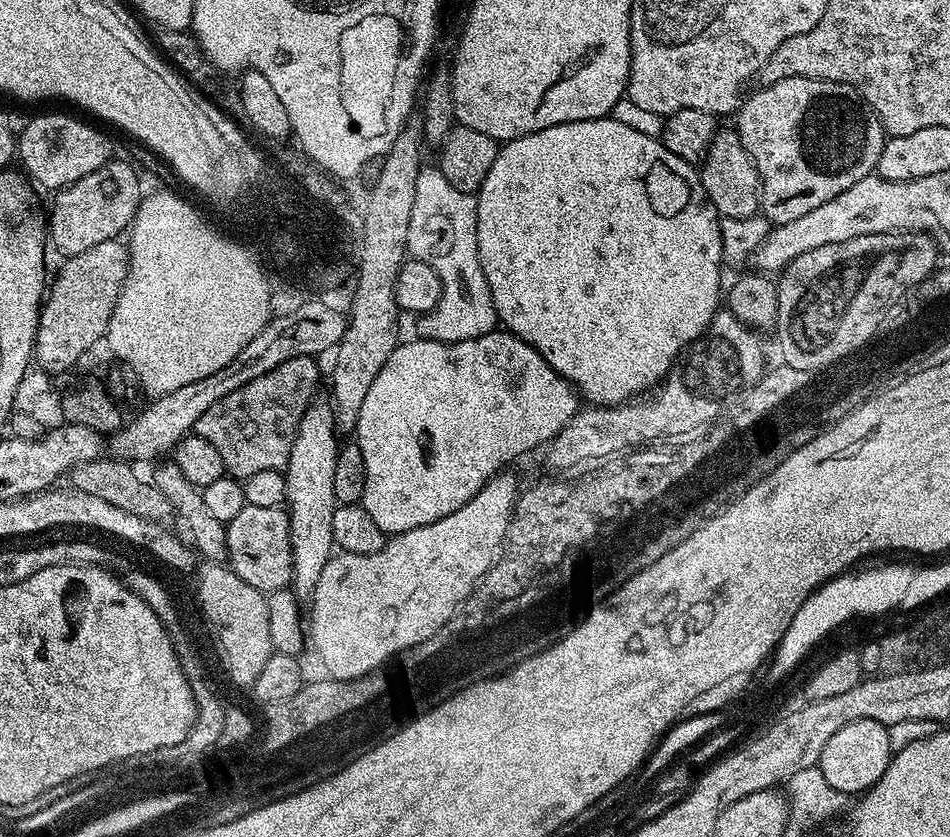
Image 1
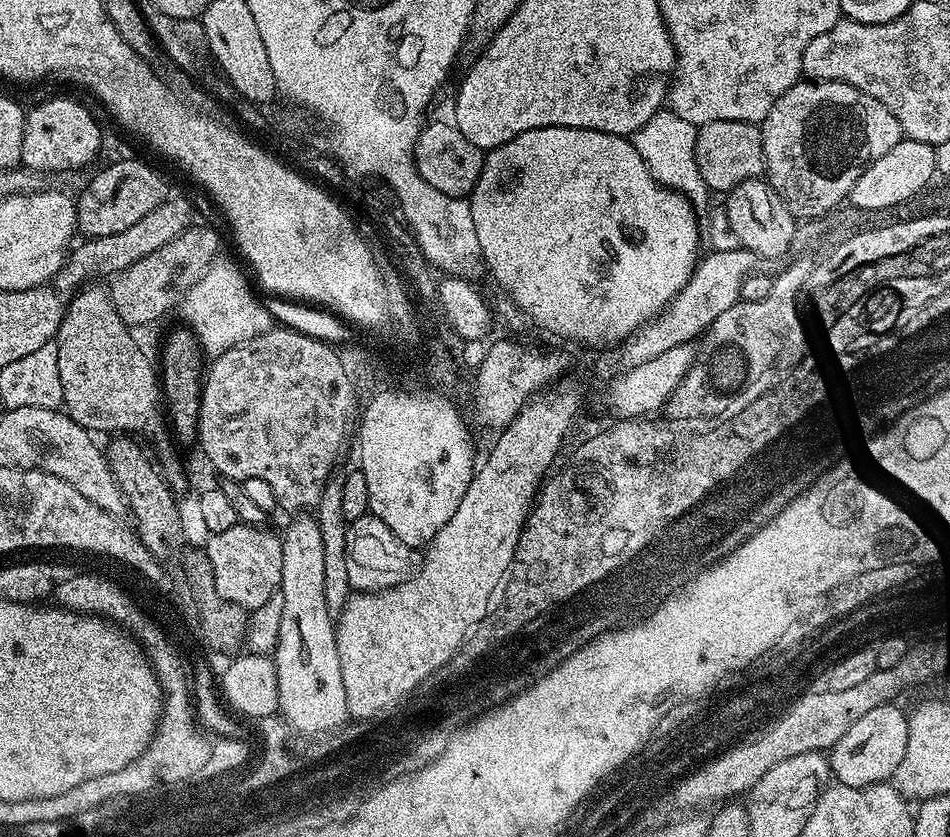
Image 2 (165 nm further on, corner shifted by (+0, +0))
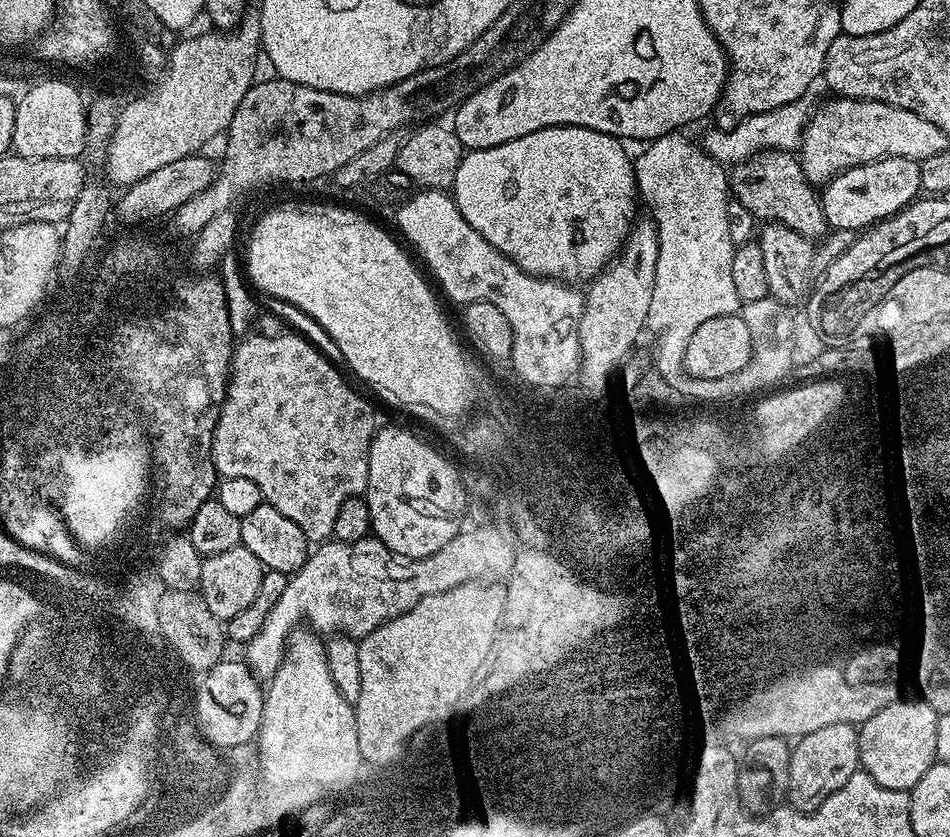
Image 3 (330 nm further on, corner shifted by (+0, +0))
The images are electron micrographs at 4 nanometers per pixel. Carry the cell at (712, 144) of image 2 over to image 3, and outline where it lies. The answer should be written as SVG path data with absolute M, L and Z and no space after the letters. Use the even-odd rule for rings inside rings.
M761 152L735 165L730 172L730 192L735 203L746 206L757 221L781 224L813 242L823 241L830 231L821 197L792 152Z

